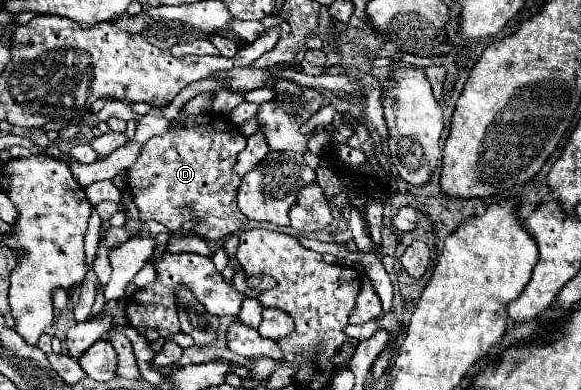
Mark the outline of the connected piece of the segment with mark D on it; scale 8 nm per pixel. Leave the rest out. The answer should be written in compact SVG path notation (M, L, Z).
M182 109L172 129L166 135L148 139L134 167L126 171L130 195L144 221L154 219L172 233L192 221L196 225L194 235L210 241L240 231L248 219L236 207L236 189L242 179L234 173L234 165L244 147L246 137L226 117L216 113L188 115Z

